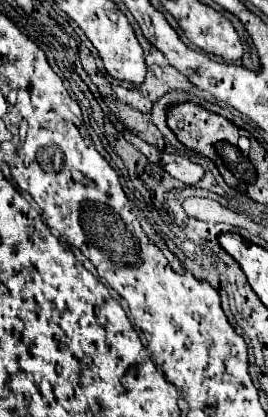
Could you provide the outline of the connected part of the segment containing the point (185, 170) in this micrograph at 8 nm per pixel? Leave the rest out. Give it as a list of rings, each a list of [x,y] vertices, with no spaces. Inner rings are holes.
[[[159,155],[157,161],[171,177],[179,179],[185,185],[195,185],[203,179],[203,167],[193,161],[187,161],[187,157],[183,155]]]

